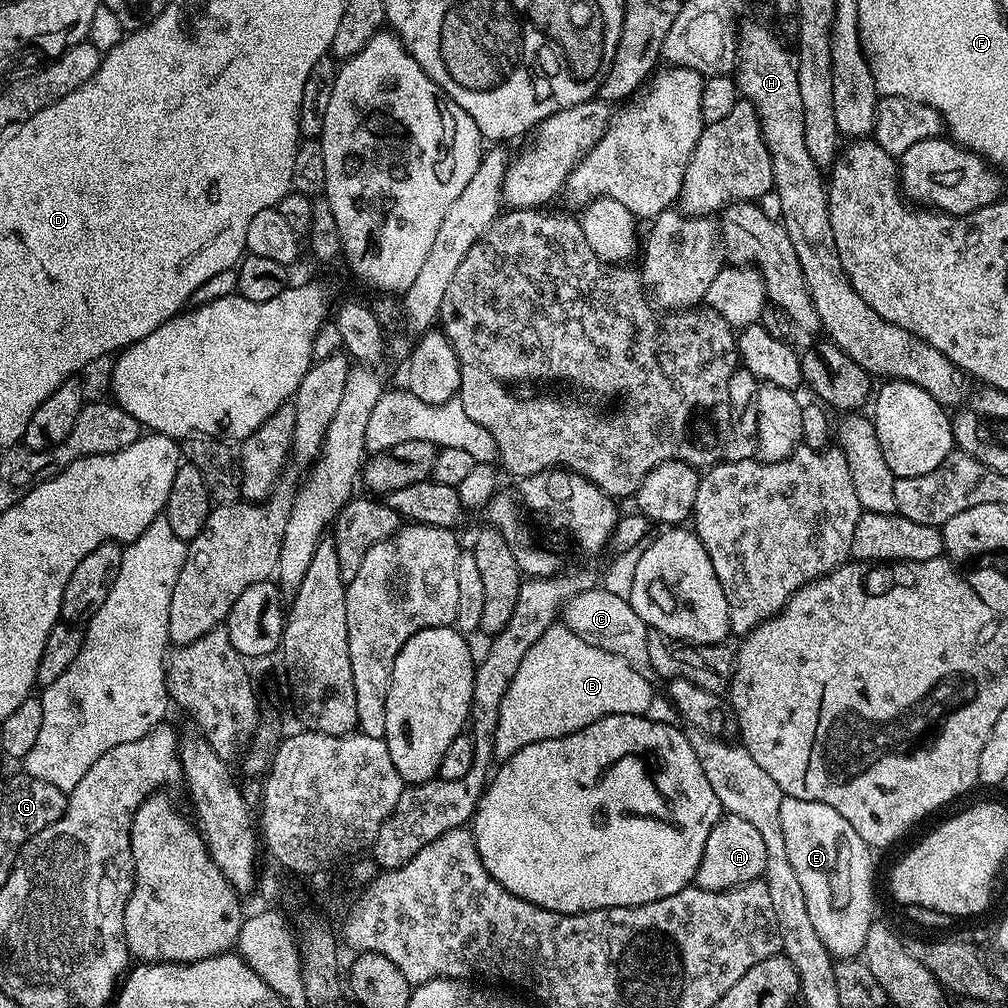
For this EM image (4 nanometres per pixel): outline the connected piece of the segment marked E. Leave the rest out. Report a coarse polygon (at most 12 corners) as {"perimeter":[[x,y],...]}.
{"perimeter":[[785,796],[782,835],[829,955],[864,951],[872,856],[838,810]]}

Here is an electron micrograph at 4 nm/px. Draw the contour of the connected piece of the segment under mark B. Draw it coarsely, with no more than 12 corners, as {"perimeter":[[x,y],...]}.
{"perimeter":[[554,623],[498,706],[492,755],[643,716],[652,684]]}

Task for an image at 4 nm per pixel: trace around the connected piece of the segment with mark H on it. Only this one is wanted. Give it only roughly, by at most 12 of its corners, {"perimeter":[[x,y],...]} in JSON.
{"perimeter":[[756,24],[734,79],[823,335],[873,378],[963,405],[965,375],[854,290],[806,150],[793,57]]}

